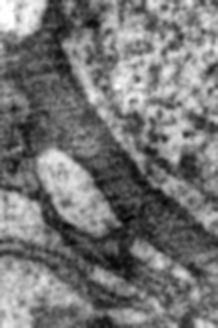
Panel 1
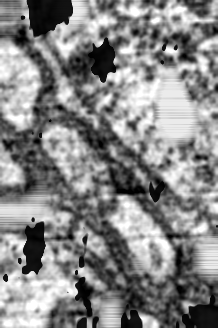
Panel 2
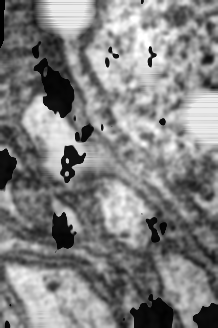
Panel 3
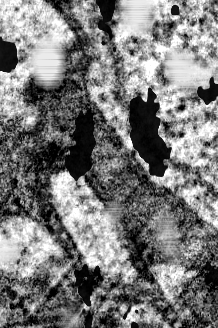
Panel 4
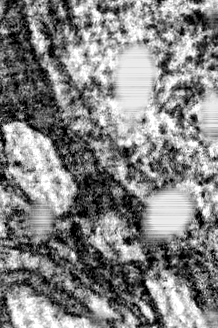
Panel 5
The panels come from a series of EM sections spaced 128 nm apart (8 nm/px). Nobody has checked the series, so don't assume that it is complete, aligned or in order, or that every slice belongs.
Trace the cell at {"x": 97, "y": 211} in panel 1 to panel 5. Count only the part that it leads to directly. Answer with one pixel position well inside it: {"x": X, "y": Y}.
{"x": 34, "y": 160}

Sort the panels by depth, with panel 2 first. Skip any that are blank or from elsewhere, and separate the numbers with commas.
2, 3, 5, 1, 4

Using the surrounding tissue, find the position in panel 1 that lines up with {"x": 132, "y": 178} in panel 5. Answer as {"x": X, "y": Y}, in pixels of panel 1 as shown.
{"x": 148, "y": 169}

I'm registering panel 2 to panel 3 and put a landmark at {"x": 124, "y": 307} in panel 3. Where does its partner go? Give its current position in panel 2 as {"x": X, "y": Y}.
{"x": 95, "y": 283}

